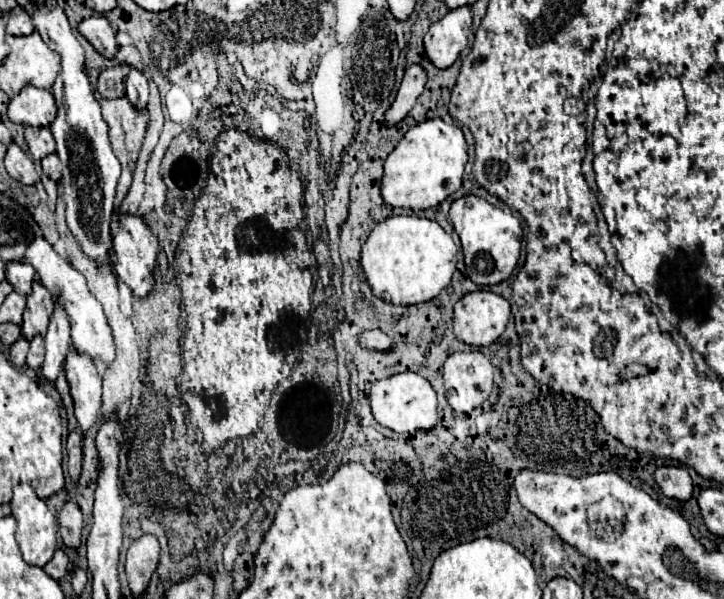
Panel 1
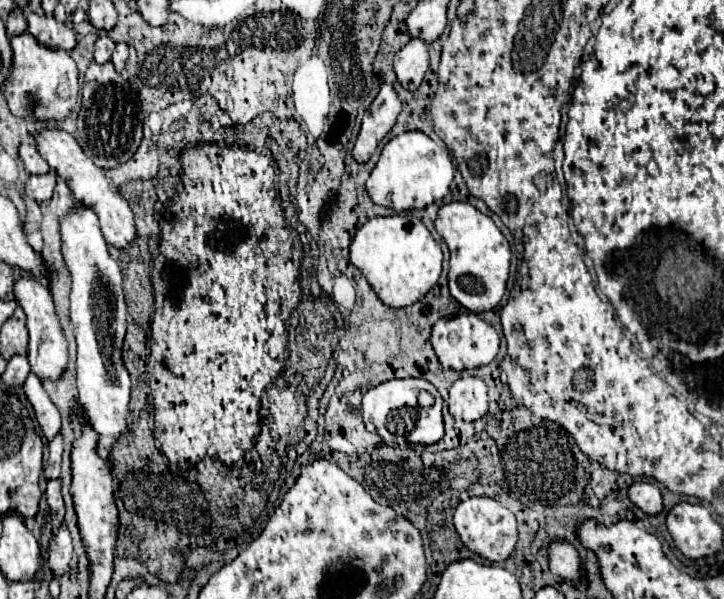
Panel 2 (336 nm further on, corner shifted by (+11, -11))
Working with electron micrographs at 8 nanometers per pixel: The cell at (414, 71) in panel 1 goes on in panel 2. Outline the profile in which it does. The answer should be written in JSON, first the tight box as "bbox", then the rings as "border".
{"bbox":[352,84,402,162],"border":[[[382,84],[376,100],[370,104],[370,108],[362,118],[362,128],[352,152],[356,162],[366,162],[374,154],[382,138],[396,124],[400,110],[402,110],[402,102],[396,90],[392,88],[392,84]]]}

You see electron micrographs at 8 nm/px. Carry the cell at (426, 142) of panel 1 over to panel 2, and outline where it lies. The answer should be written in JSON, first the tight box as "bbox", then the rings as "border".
{"bbox":[366,132,454,212],"border":[[[404,132],[394,136],[380,154],[376,168],[372,170],[366,192],[374,204],[392,208],[396,212],[422,210],[434,202],[440,202],[454,180],[454,166],[444,146],[438,146],[422,132]]]}

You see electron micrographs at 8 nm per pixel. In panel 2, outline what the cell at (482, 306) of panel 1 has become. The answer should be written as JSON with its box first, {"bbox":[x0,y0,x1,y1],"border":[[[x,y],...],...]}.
{"bbox":[430,312,500,370],"border":[[[468,312],[468,314],[454,316],[450,320],[448,318],[438,320],[432,328],[430,342],[432,342],[434,352],[442,366],[448,366],[452,370],[470,370],[470,368],[486,366],[496,358],[498,346],[500,346],[500,336],[486,320],[482,320],[474,312]]]}

